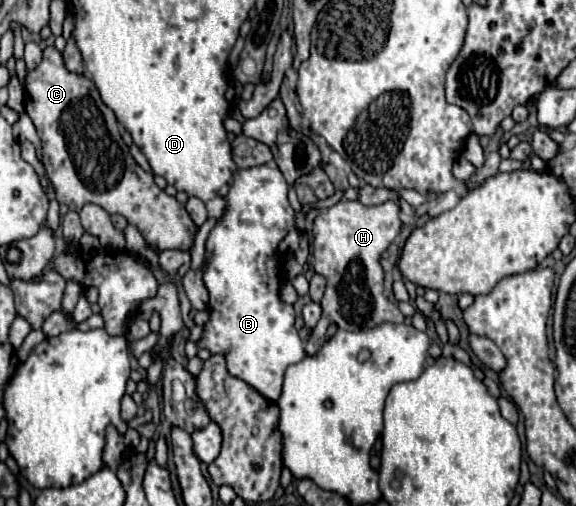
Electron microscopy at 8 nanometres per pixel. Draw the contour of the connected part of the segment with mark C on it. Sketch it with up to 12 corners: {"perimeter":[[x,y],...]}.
{"perimeter":[[53,46],[25,76],[57,202],[97,204],[157,250],[195,224],[131,156]]}

